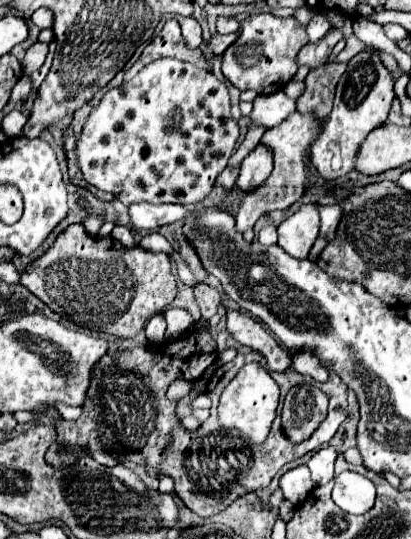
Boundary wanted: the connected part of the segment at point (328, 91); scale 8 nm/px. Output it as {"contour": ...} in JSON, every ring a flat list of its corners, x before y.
{"contour":[[327,63,321,65,319,69,311,69,305,83,305,93,297,99,297,111,299,113,315,113,317,121,323,123,321,119,327,119,331,113,333,105,333,95,337,81,343,73,341,63]]}

